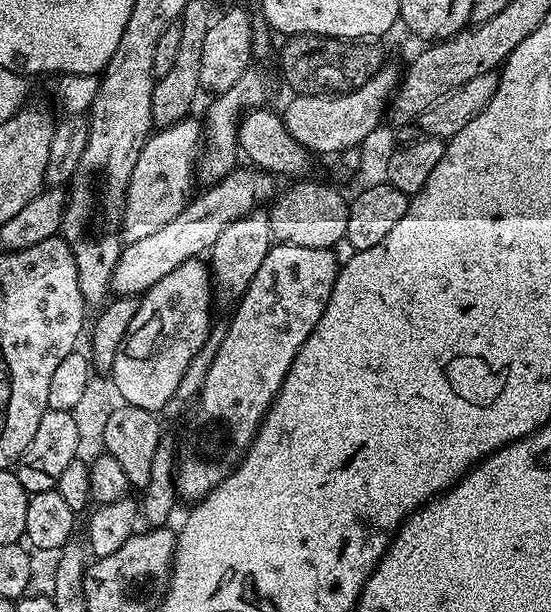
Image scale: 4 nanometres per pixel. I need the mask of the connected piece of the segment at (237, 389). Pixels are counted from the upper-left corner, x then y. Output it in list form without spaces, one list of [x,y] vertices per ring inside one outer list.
[[[282,242],[273,245],[272,250],[266,252],[266,260],[262,260],[261,266],[258,267],[258,273],[254,275],[254,280],[250,280],[250,288],[246,288],[246,292],[240,297],[239,304],[231,311],[230,317],[232,319],[227,320],[225,325],[225,339],[222,340],[221,347],[218,348],[217,355],[214,356],[214,364],[210,364],[210,372],[206,372],[206,380],[202,384],[199,396],[196,397],[196,401],[192,403],[187,411],[186,419],[188,418],[188,423],[185,424],[184,435],[180,438],[180,451],[176,450],[174,454],[176,493],[181,499],[199,500],[206,497],[211,490],[222,485],[228,479],[229,474],[236,469],[236,465],[244,459],[244,455],[248,453],[252,441],[255,440],[256,434],[260,430],[260,423],[268,415],[273,400],[278,396],[278,392],[294,364],[294,356],[298,356],[302,344],[306,344],[310,332],[314,332],[318,320],[322,320],[322,312],[326,312],[326,304],[330,300],[330,292],[334,292],[334,280],[340,268],[341,265],[336,261],[336,254],[333,249],[302,248],[298,244]]]

